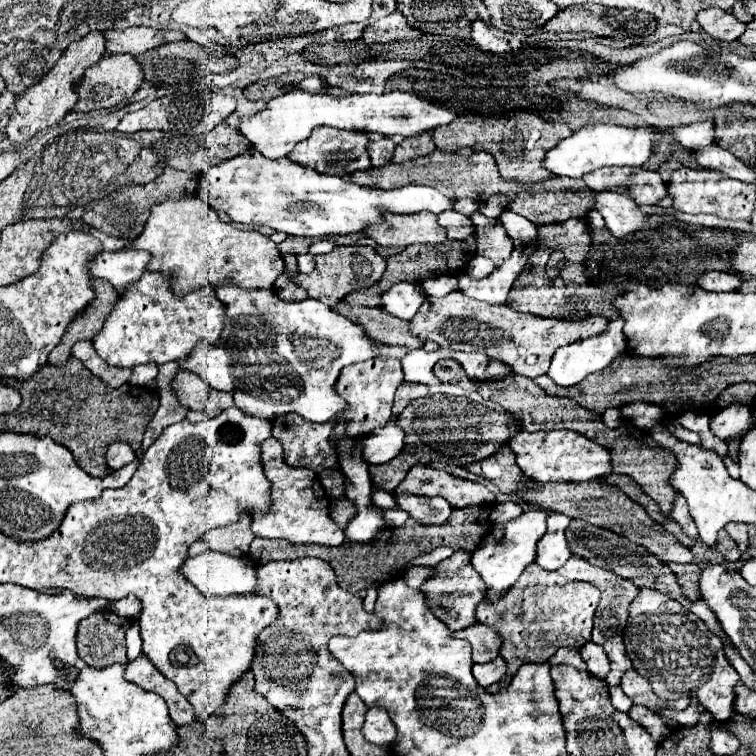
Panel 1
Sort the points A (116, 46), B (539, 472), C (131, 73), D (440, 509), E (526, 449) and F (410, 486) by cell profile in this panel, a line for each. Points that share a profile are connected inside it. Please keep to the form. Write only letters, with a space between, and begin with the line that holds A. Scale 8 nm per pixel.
A
B E
C
D
F

